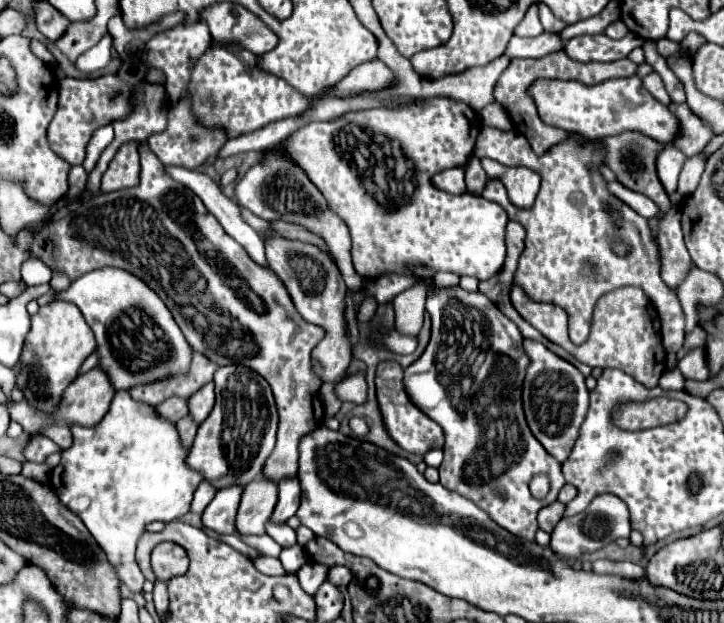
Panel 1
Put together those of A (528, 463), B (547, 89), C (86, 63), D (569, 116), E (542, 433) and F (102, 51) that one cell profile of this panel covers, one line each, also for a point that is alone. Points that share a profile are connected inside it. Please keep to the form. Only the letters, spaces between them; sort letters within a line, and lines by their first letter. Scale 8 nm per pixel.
A
B D
C F
E

